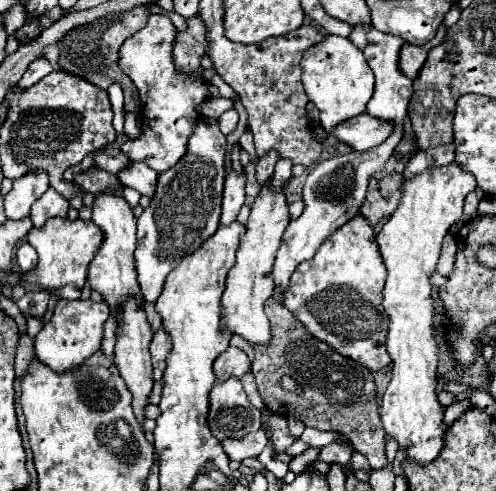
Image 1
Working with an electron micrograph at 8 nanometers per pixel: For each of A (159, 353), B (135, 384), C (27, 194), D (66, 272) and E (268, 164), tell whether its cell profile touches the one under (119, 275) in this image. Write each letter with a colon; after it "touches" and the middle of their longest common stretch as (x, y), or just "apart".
A: apart
B: touches (128, 299)
C: apart
D: touches (97, 249)
E: apart

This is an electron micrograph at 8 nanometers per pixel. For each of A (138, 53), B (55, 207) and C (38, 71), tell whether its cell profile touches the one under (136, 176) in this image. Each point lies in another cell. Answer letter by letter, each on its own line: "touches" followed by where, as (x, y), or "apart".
A: touches (147, 165)
B: apart
C: apart

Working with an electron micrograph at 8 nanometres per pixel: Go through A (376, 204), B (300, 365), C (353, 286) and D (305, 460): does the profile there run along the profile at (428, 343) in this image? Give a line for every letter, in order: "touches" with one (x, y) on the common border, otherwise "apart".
A: touches (395, 209)
B: touches (381, 423)
C: touches (382, 299)
D: apart

